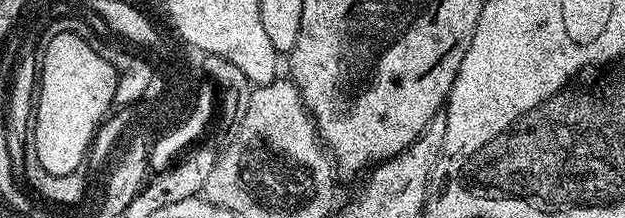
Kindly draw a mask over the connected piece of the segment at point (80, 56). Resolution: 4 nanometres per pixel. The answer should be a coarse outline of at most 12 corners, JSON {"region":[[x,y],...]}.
{"region":[[75,32],[41,53],[32,154],[83,169],[118,73]]}

